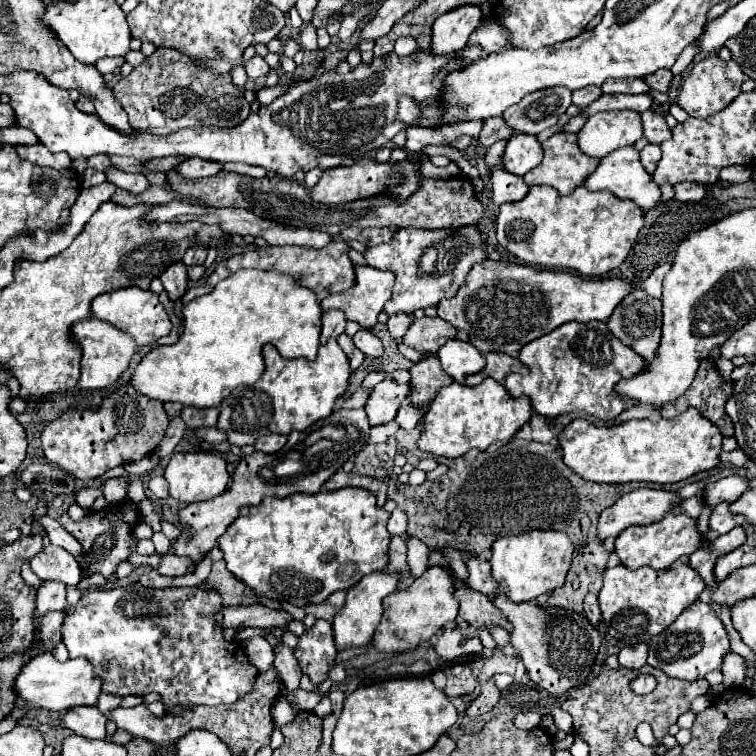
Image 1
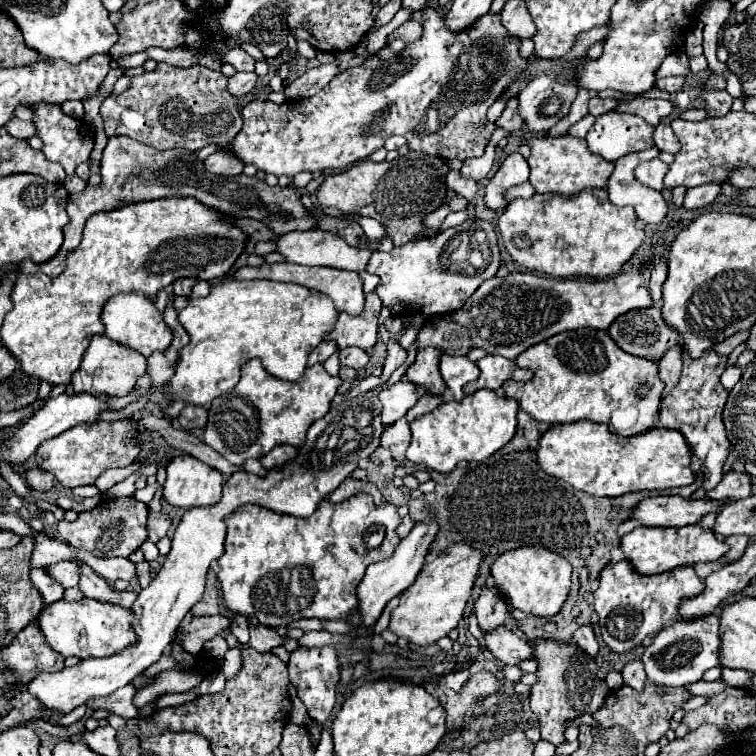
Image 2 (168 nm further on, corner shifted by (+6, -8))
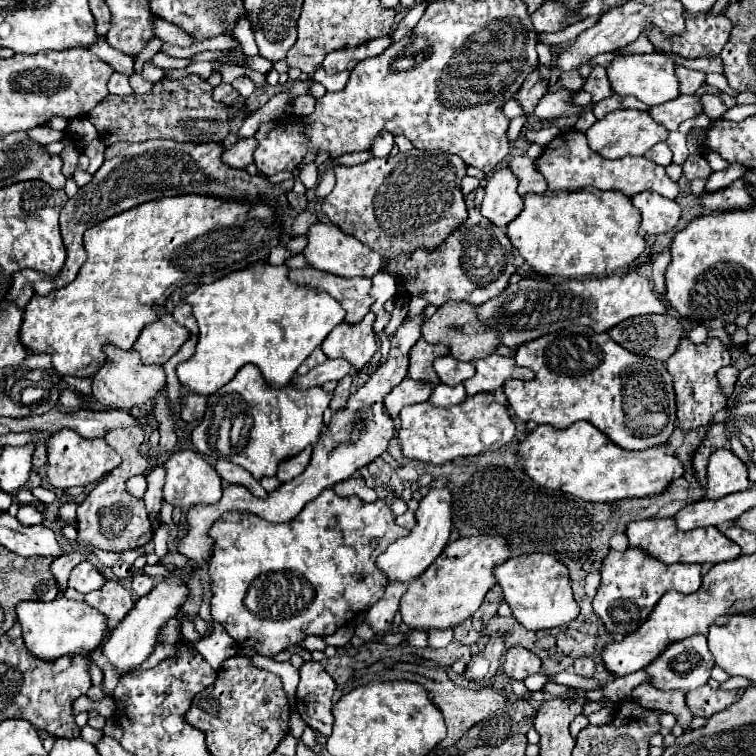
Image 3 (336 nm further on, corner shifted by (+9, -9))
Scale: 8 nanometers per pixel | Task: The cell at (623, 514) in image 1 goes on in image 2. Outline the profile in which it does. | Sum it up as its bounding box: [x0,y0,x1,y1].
[633,496,723,526]

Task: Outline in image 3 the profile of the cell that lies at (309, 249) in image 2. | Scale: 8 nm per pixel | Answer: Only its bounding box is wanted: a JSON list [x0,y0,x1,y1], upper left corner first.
[302,223,382,277]

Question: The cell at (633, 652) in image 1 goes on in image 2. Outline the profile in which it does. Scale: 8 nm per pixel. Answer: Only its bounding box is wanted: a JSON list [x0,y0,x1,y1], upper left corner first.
[623,660,647,690]

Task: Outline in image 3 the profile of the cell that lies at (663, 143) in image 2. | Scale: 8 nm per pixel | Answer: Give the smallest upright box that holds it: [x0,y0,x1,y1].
[666,131,688,165]

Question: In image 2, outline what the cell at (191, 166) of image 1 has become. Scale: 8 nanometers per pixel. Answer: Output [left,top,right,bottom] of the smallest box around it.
[205,152,243,176]

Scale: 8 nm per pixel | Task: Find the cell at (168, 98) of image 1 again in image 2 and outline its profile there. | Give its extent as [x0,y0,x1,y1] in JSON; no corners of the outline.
[101,64,241,152]

